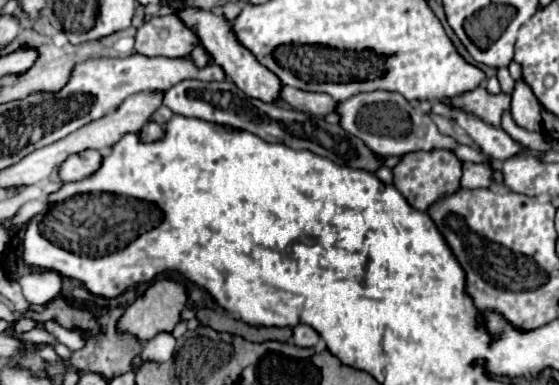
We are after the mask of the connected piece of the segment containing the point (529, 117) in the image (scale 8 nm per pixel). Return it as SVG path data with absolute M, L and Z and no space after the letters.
M516 80L516 86L512 92L512 102L510 102L510 112L512 112L514 122L520 128L526 128L530 132L540 132L542 106L524 80Z

